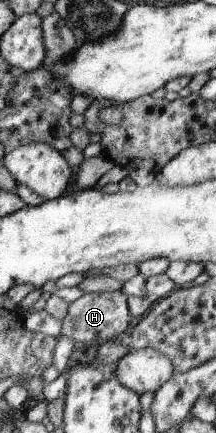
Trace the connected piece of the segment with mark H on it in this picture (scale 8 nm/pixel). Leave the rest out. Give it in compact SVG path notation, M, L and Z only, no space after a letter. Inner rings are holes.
M121 289L112 292L82 294L79 298L68 304L68 312L61 320L60 336L71 339L78 344L88 342L103 343L109 339L123 338L126 326L132 320L126 304L127 296L122 294Z

